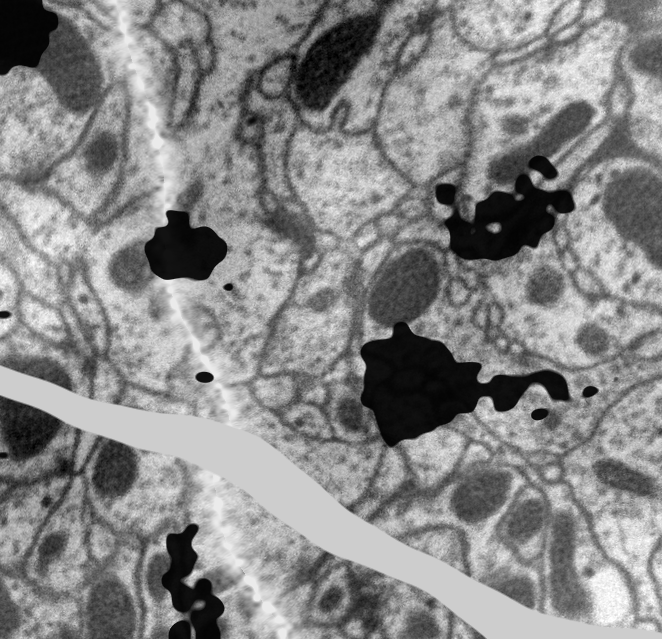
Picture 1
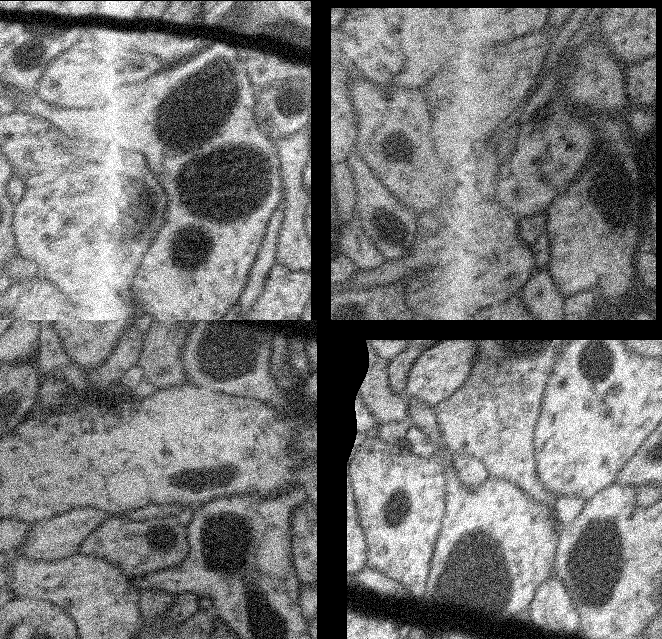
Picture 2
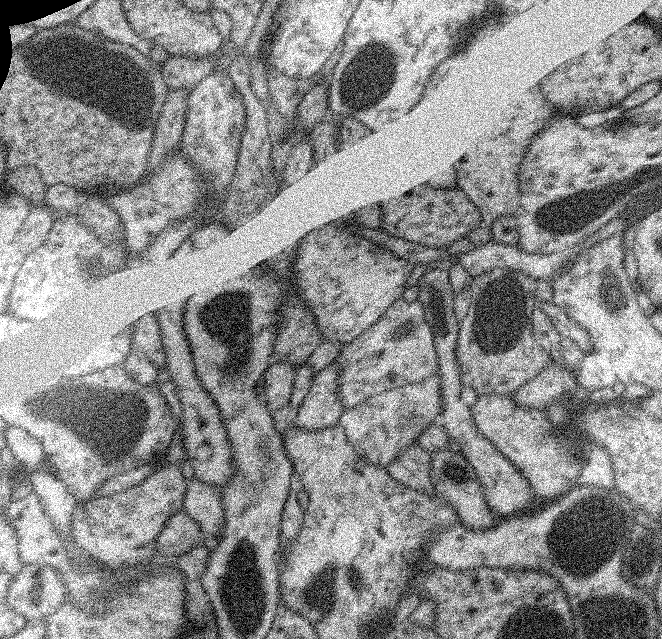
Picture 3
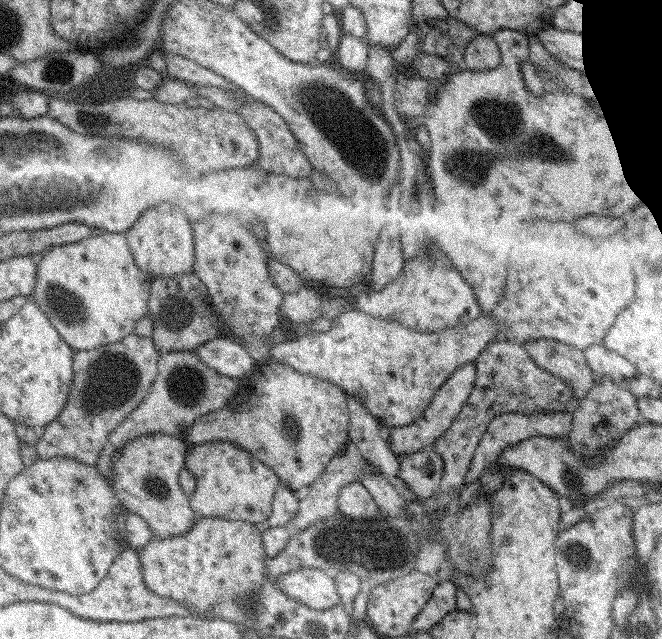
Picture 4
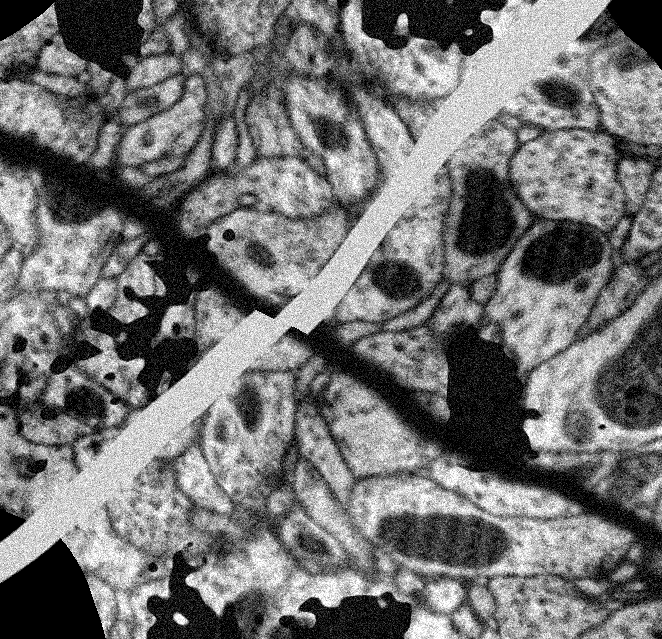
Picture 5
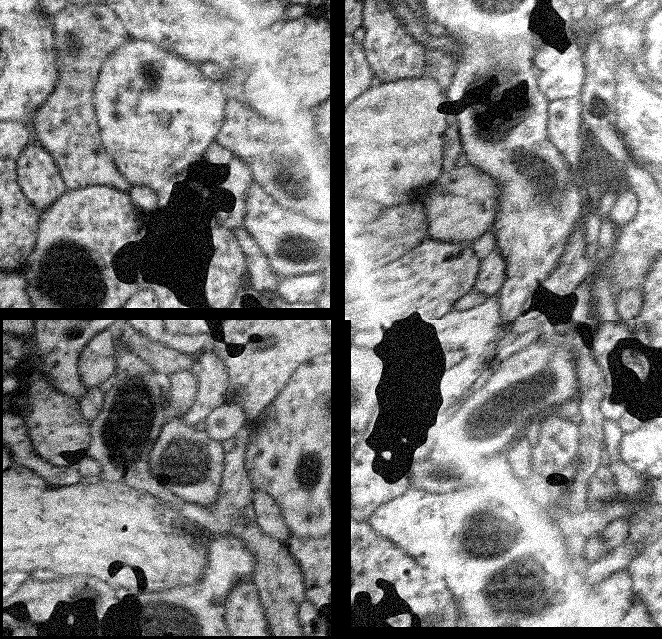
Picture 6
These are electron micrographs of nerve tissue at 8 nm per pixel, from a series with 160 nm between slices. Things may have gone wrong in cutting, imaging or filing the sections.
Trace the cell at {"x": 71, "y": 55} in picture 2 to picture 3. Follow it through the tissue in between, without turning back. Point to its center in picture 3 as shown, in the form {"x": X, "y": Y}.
{"x": 412, "y": 468}

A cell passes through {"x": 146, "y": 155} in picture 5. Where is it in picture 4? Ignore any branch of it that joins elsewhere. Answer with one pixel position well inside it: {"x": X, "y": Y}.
{"x": 314, "y": 587}

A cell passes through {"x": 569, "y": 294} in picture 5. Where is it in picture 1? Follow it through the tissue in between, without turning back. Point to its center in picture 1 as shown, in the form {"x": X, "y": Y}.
{"x": 422, "y": 118}

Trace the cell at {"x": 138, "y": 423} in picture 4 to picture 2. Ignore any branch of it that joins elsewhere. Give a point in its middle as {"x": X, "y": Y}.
{"x": 393, "y": 228}

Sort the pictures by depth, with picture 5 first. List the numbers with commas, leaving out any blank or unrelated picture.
5, 4, 6, 2, 3, 1

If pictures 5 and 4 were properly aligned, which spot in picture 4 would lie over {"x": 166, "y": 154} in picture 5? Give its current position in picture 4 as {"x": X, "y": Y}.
{"x": 320, "y": 570}

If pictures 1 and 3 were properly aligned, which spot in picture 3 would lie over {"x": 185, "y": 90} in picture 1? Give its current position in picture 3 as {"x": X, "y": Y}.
{"x": 242, "y": 124}

